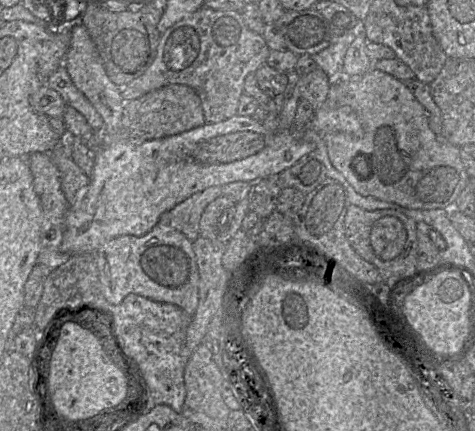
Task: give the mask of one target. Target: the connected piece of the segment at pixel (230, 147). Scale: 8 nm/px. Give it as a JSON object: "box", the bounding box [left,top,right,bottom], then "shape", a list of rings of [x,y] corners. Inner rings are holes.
{"box":[60,24,315,254],"shape":[[[83,24],[71,30],[71,42],[63,65],[76,88],[101,115],[104,130],[101,132],[101,144],[93,150],[94,166],[90,183],[77,192],[75,202],[69,205],[66,213],[65,230],[60,245],[62,253],[93,254],[114,238],[125,235],[142,237],[159,223],[164,212],[193,194],[233,182],[255,183],[265,178],[276,178],[300,158],[315,150],[314,143],[302,140],[297,130],[270,132],[264,128],[262,122],[239,114],[219,123],[205,123],[177,135],[133,143],[121,122],[124,107],[121,88],[109,79],[97,48]]]}

